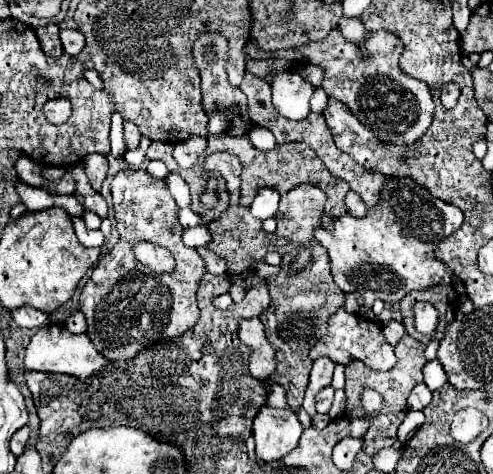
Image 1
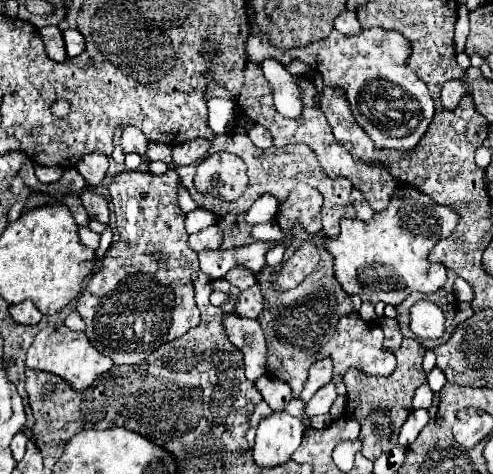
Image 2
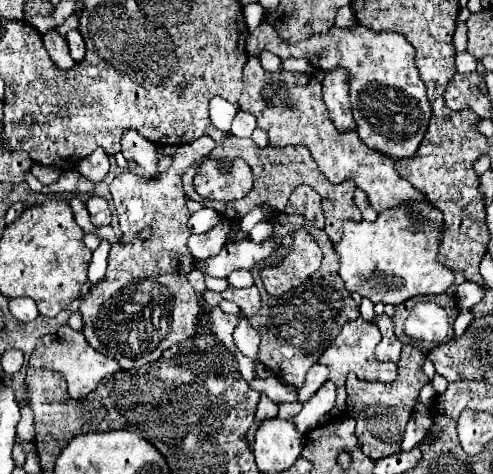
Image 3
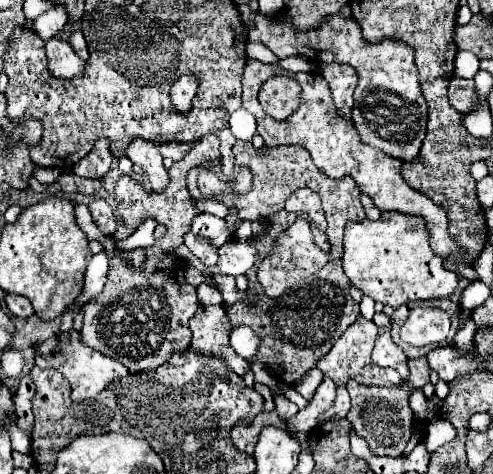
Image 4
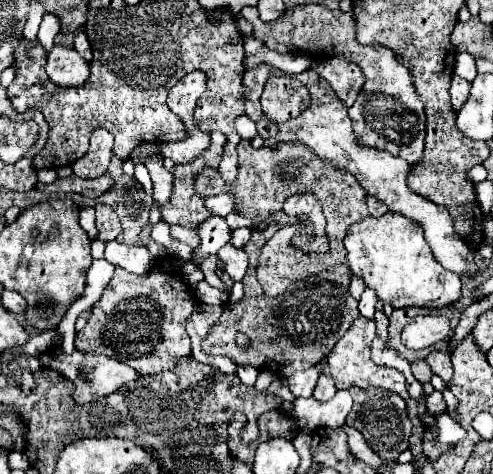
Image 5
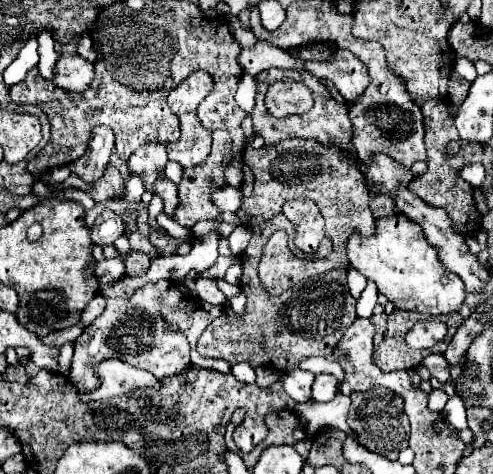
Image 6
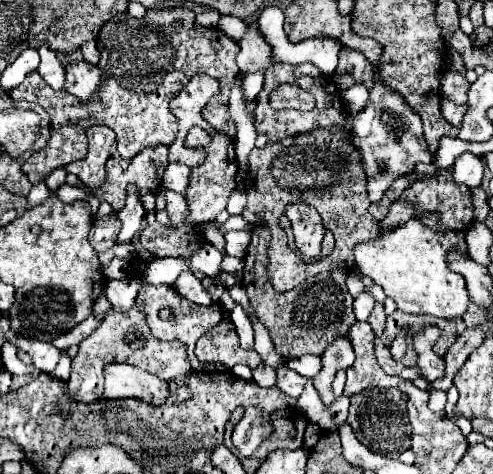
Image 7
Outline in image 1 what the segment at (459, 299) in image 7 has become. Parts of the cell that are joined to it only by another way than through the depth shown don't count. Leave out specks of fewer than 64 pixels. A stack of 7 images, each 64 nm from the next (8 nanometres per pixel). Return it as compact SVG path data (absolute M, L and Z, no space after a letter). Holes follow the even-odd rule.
M388 178L380 204L366 218L340 216L334 232L316 226L314 236L328 250L332 276L342 292L356 294L360 306L372 306L376 300L398 304L408 292L442 282L446 266L434 258L434 250L460 228L462 220L460 208L434 198L410 178Z

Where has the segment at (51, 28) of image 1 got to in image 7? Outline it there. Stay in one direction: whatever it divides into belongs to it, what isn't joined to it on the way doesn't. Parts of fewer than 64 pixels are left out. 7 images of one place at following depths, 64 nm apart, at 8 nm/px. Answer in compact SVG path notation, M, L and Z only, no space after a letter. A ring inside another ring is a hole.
M76 62L66 68L66 92L76 96L80 102L88 102L102 82L102 72L98 66L88 62Z

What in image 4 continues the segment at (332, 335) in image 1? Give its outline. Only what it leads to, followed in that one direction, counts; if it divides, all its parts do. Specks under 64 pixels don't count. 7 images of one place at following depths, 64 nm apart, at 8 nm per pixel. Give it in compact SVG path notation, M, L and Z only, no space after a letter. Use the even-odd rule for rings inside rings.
M360 316L354 324L348 326L348 330L340 336L340 340L336 340L332 350L318 362L318 368L324 370L324 376L332 378L336 386L346 386L348 380L356 380L362 386L400 386L402 378L394 368L380 368L370 360L376 336L378 336L376 324Z

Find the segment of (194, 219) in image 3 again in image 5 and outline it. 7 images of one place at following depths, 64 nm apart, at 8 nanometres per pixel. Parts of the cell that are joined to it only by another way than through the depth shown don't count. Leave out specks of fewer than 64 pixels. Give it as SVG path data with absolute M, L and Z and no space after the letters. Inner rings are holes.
M212 216L200 224L198 236L202 236L198 248L192 252L194 264L202 264L208 256L214 256L228 240L230 240L230 228L224 218Z

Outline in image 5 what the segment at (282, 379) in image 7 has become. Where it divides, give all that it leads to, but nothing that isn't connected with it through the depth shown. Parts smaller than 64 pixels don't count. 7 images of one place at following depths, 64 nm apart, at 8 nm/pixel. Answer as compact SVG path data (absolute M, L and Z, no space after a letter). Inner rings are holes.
M308 368L304 372L294 372L290 378L288 378L288 388L290 392L298 398L310 398L312 392L314 392L314 386L318 382L318 370L316 368Z

